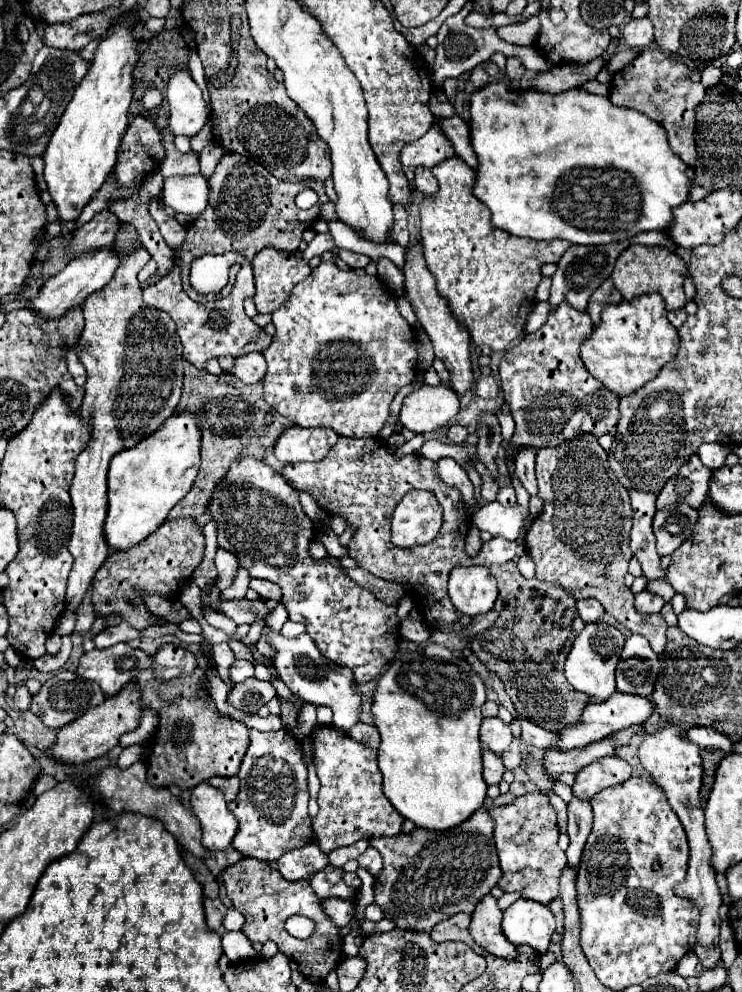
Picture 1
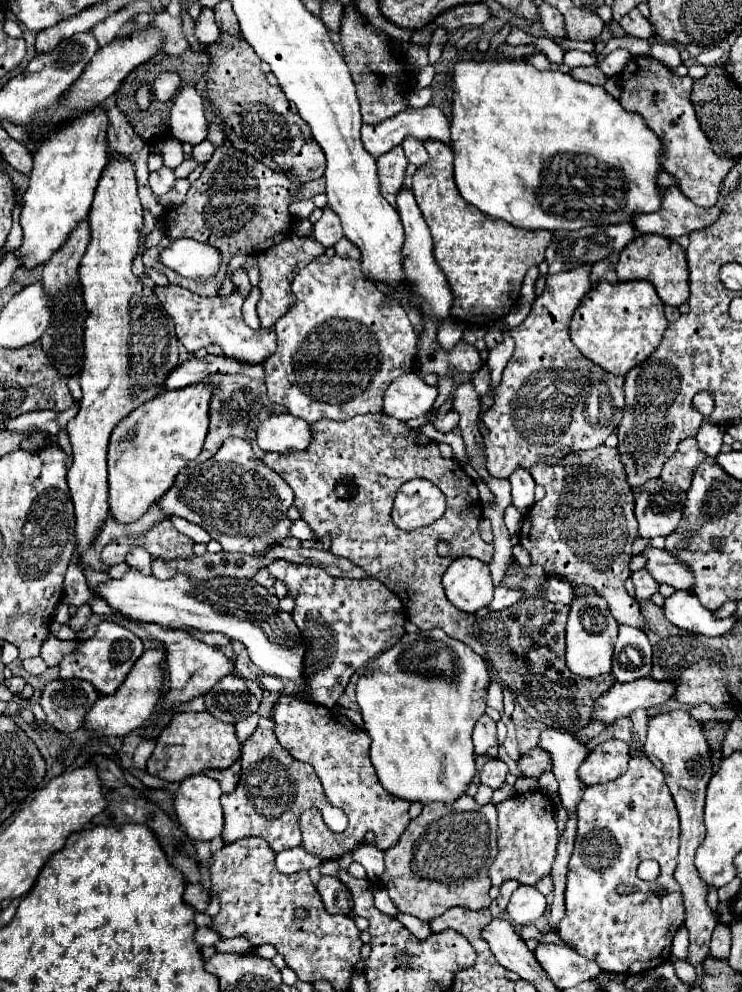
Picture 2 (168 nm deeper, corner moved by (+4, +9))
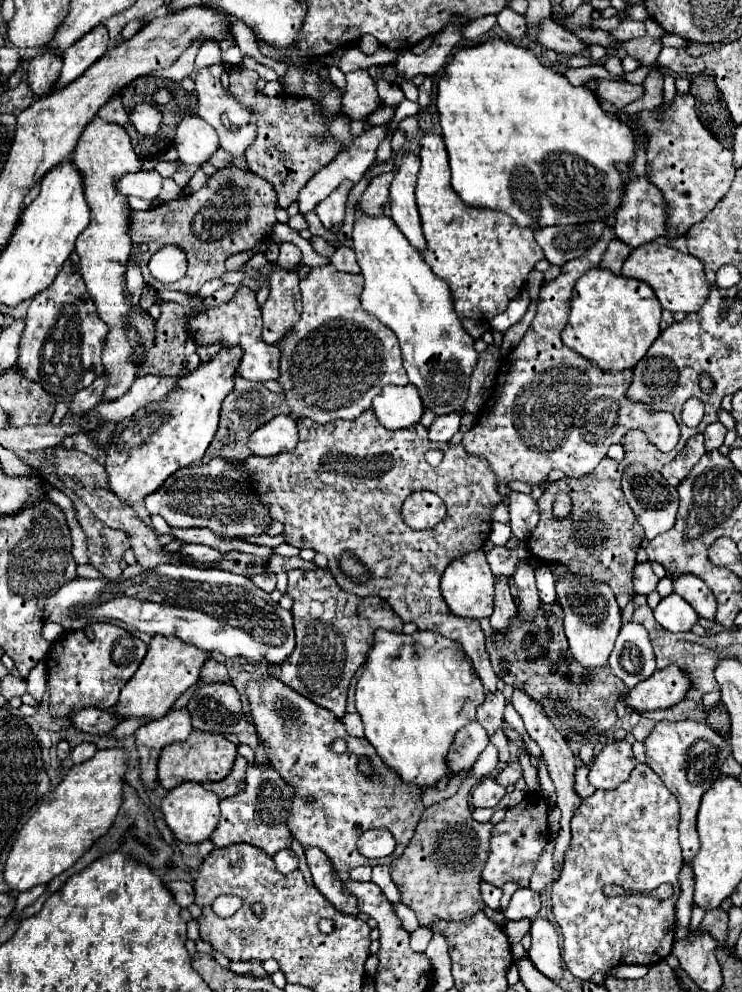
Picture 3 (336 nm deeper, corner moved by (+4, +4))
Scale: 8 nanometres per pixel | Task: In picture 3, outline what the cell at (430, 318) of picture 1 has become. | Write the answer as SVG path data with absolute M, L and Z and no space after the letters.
M404 155L402 163L396 171L396 177L390 187L390 217L400 227L404 237L416 247L420 253L426 251L426 239L422 233L414 187L416 175L420 169L420 159L416 155Z

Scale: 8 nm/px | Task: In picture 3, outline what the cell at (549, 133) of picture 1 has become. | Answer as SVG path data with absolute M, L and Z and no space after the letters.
M490 39L478 47L462 49L458 51L452 61L446 65L444 75L438 83L438 99L436 107L440 113L440 125L442 125L442 137L448 149L448 159L450 159L450 169L452 169L452 189L458 193L458 197L470 205L470 207L484 207L484 209L494 209L500 213L510 215L516 225L524 229L542 229L550 225L580 225L580 223L590 223L590 221L606 221L614 219L614 215L620 209L622 197L624 197L624 179L620 169L616 167L618 163L634 163L636 159L636 135L632 127L618 117L606 113L600 107L600 101L594 91L588 87L580 85L574 87L570 81L554 71L552 67L542 65L536 55L512 41L502 41L502 39Z

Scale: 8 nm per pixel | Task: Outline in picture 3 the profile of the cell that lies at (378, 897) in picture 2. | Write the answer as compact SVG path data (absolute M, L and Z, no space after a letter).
M394 903L392 905L392 909L394 909L394 913L396 913L396 917L402 921L402 925L412 933L414 929L418 929L420 925L418 925L418 921L416 921L416 915L406 907L406 905L402 905L402 903Z

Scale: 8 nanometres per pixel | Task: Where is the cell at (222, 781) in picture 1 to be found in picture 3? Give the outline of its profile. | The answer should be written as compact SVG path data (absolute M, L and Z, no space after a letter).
M236 757L236 763L230 771L228 777L224 777L222 781L206 781L204 787L208 791L214 791L220 799L226 799L226 797L232 797L240 791L244 791L246 787L246 781L244 781L244 773L246 773L246 767L248 767L248 761L244 757Z

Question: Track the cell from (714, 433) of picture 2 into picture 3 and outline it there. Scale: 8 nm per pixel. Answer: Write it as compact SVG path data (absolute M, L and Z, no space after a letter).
M712 423L706 427L704 431L704 447L706 451L714 451L724 443L724 435L726 435L726 427L722 423Z

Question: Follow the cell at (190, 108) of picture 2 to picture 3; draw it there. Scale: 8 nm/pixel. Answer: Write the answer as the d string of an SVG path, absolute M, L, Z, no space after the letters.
M186 113L176 127L174 147L184 163L202 165L220 145L212 125L204 123L196 113Z

